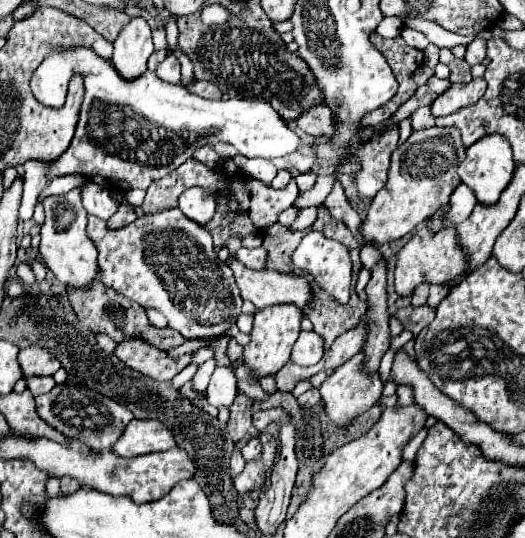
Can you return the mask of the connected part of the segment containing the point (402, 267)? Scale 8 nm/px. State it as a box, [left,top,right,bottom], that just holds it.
[394,227,466,297]

